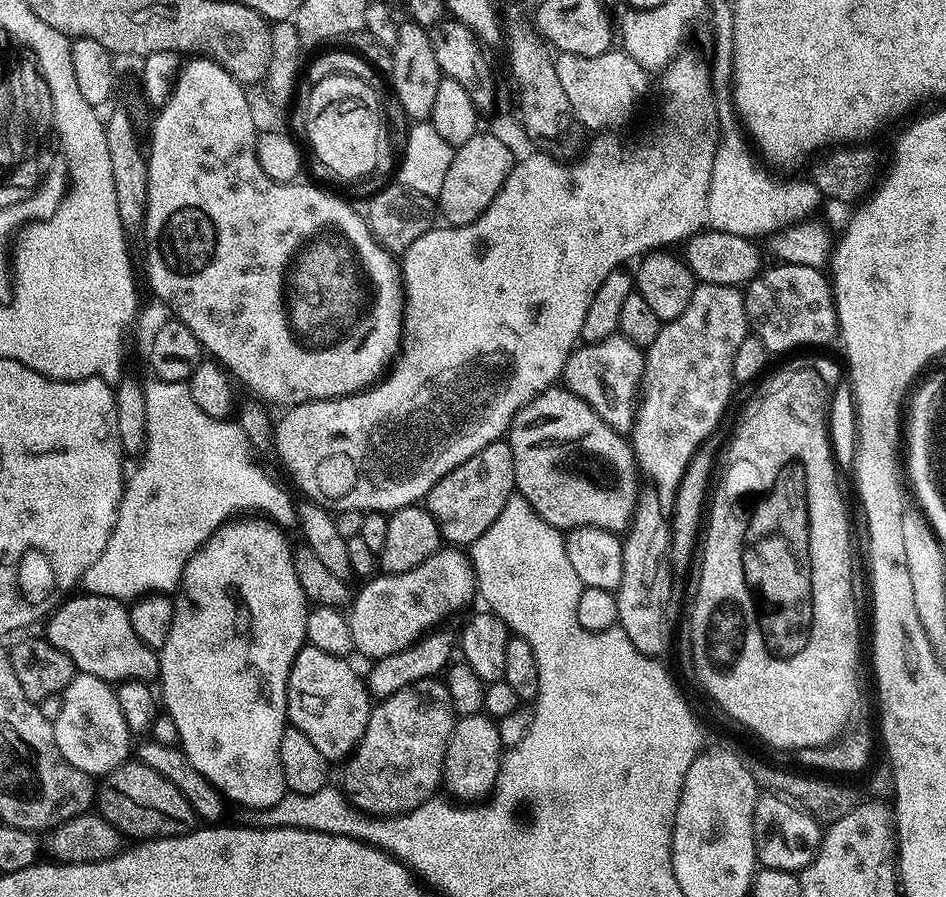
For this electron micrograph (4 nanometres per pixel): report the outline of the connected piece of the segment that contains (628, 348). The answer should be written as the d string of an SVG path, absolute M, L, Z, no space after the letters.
M619 334L593 344L584 342L568 356L562 373L563 387L586 402L614 431L628 434L636 418L640 379L644 373L644 352Z

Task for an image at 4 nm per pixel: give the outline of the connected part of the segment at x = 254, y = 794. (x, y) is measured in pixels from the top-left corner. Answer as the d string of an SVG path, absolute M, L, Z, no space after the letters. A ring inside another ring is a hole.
M232 518L221 525L219 530L203 544L186 562L184 573L180 579L179 595L184 595L184 601L176 604L174 622L170 626L170 638L158 650L160 658L160 674L158 677L159 691L162 693L162 704L166 707L166 715L174 718L174 726L178 726L180 735L179 747L190 758L194 770L213 784L219 792L224 793L225 801L241 804L244 810L269 808L282 799L285 794L282 762L278 758L278 746L282 742L282 734L288 724L288 675L292 669L294 658L305 647L306 618L310 605L304 596L302 586L298 582L296 573L296 558L293 545L288 545L285 529L272 523L267 518L252 518L256 520L242 520L246 518Z

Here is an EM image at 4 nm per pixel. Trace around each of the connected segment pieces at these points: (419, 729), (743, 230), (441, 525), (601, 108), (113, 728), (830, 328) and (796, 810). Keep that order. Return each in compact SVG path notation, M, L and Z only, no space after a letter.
M433 678L419 680L398 694L386 697L373 707L366 722L364 737L360 740L355 752L348 757L344 768L342 791L355 808L360 808L369 816L401 816L404 812L422 806L422 802L437 795L444 774L444 759L448 749L448 739L452 733L454 713L448 687L443 679Z
M739 131L719 137L714 158L714 174L710 174L708 224L715 231L738 234L749 238L768 238L794 224L815 217L822 197L818 186L804 178L794 184L771 180L748 154L749 145L740 138Z
M507 439L495 440L490 446L478 450L466 462L454 466L450 474L441 478L426 497L426 507L438 526L441 537L452 546L471 546L502 514L502 506L516 492L514 454Z
M609 50L594 54L594 58L582 58L578 54L556 52L558 79L562 82L562 91L570 101L570 110L574 110L576 121L581 129L610 130L632 112L636 100L644 96L648 88L650 74L630 54L623 50Z
M84 676L82 682L84 682L84 712L58 713L54 716L52 729L58 750L62 750L70 766L78 766L78 770L93 778L103 778L129 759L130 733L122 718L122 710L118 710L115 687L109 681L97 676Z
M779 263L765 267L759 276L743 285L744 305L749 329L757 336L769 353L786 352L794 346L818 346L835 341L839 333L835 300L827 275L819 268Z
M779 794L771 795L757 795L754 806L754 846L759 867L799 874L815 858L820 848L822 825L791 800Z

